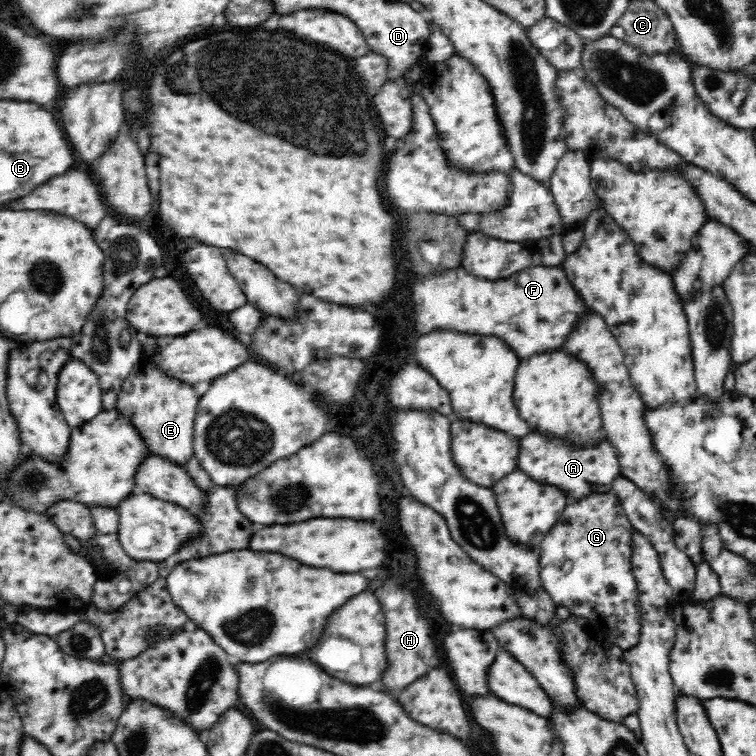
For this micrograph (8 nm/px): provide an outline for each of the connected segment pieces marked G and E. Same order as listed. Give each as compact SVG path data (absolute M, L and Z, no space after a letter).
M612 491L594 493L570 501L558 524L540 542L540 578L543 589L554 603L564 605L577 617L584 617L605 630L618 652L634 648L642 636L642 609L638 583L632 568L635 528Z
M140 361L124 380L116 409L137 425L151 455L162 455L183 465L193 455L194 420L201 398L194 392L193 384L170 375L154 361Z

